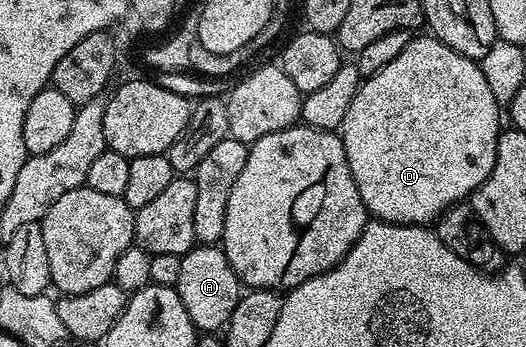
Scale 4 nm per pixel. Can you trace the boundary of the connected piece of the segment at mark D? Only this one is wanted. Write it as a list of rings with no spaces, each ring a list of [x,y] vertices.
[[[423,33],[420,39],[419,36],[413,37],[409,45],[405,45],[405,49],[401,49],[401,53],[397,53],[397,57],[389,61],[389,65],[385,65],[385,69],[381,69],[375,75],[366,76],[360,82],[357,97],[353,97],[353,105],[349,105],[349,113],[345,113],[345,121],[341,128],[345,157],[349,161],[353,181],[361,193],[361,201],[367,207],[368,212],[376,220],[383,220],[387,223],[431,225],[444,211],[462,204],[489,177],[495,164],[497,141],[501,134],[499,111],[501,111],[501,104],[493,97],[489,89],[489,81],[485,81],[483,68],[476,60],[449,49],[441,40],[430,34]]]

